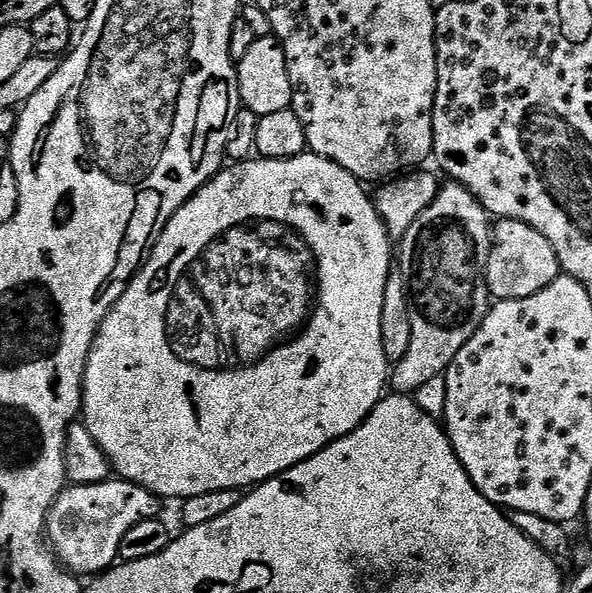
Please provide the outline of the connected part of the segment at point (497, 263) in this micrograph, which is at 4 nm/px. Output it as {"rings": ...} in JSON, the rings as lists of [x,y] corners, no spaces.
{"rings":[[[497,219],[494,224],[494,243],[488,259],[488,290],[496,300],[530,298],[538,290],[546,290],[550,282],[562,275],[558,254],[538,230],[526,226],[526,222]]]}

